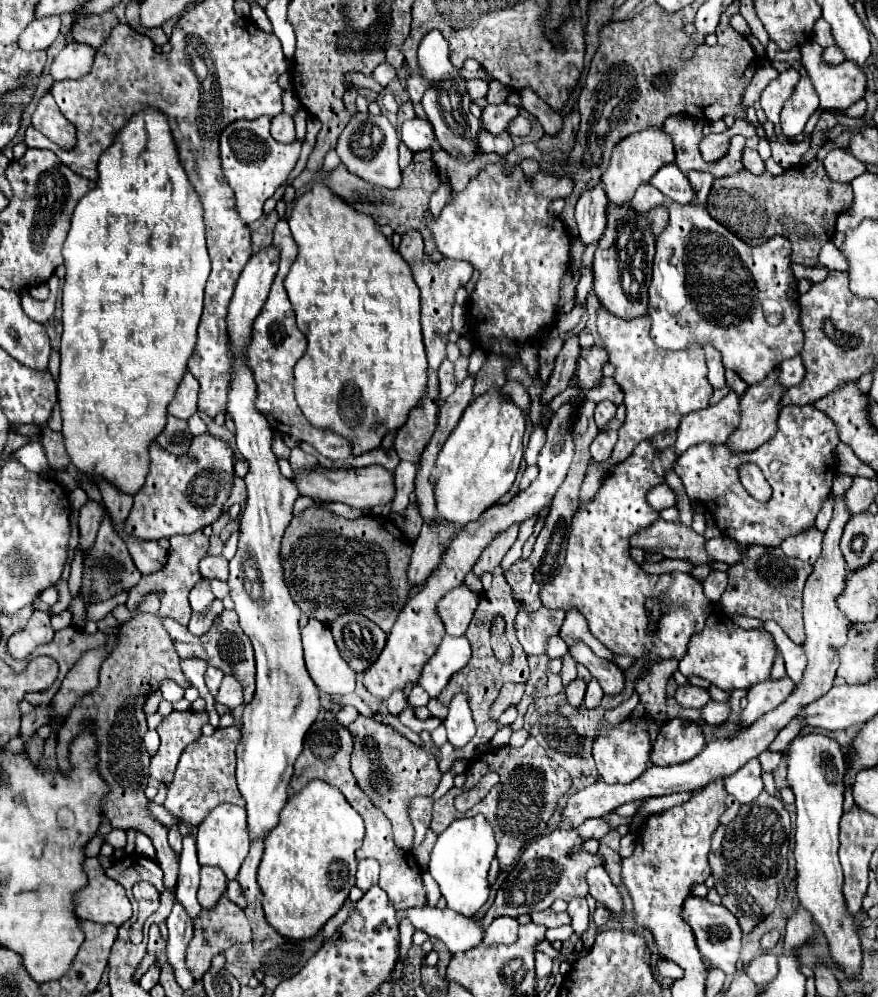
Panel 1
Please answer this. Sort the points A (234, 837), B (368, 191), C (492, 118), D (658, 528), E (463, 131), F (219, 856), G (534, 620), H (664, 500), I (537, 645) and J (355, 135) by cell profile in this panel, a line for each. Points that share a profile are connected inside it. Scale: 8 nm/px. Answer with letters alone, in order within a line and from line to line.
A F
B
C
D
E
G I
H
J

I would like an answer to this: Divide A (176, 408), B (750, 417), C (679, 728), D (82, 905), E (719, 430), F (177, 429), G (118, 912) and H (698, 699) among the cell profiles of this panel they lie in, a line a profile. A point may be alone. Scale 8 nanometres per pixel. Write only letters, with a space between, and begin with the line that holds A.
A
B
C
D G
E
F
H

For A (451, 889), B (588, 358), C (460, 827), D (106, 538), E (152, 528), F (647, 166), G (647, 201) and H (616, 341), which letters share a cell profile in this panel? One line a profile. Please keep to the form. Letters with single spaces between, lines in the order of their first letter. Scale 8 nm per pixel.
A C
B
D
E
F
G
H

